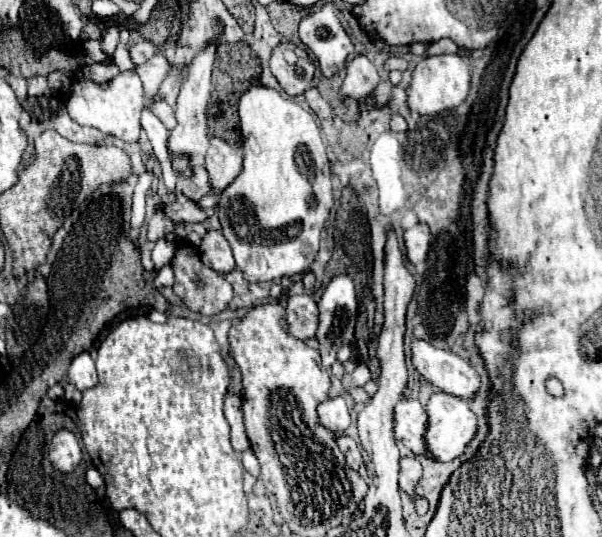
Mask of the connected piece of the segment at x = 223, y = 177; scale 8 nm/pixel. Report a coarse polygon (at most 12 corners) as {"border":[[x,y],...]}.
{"border":[[210,139],[206,171],[214,189],[226,189],[242,171],[242,153]]}

